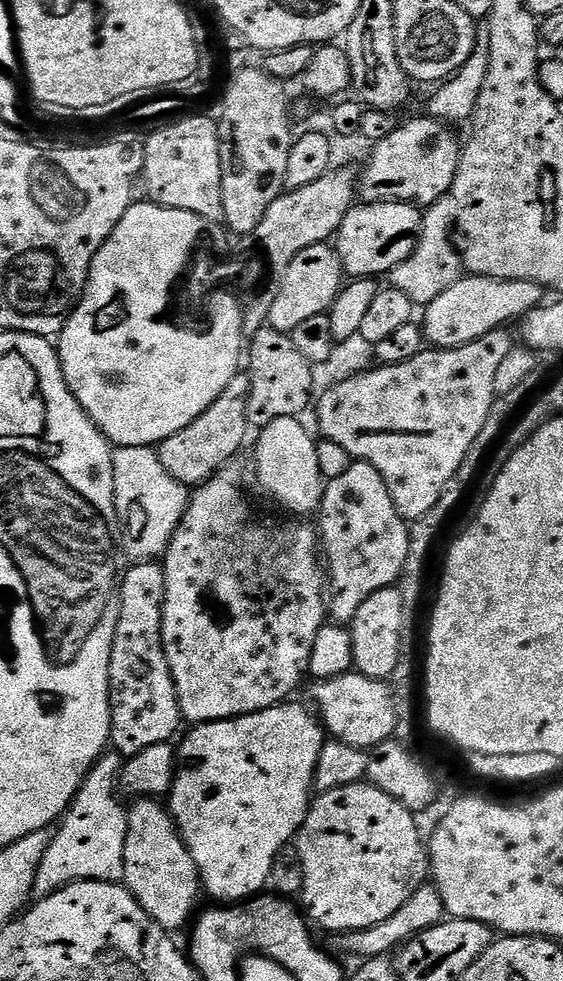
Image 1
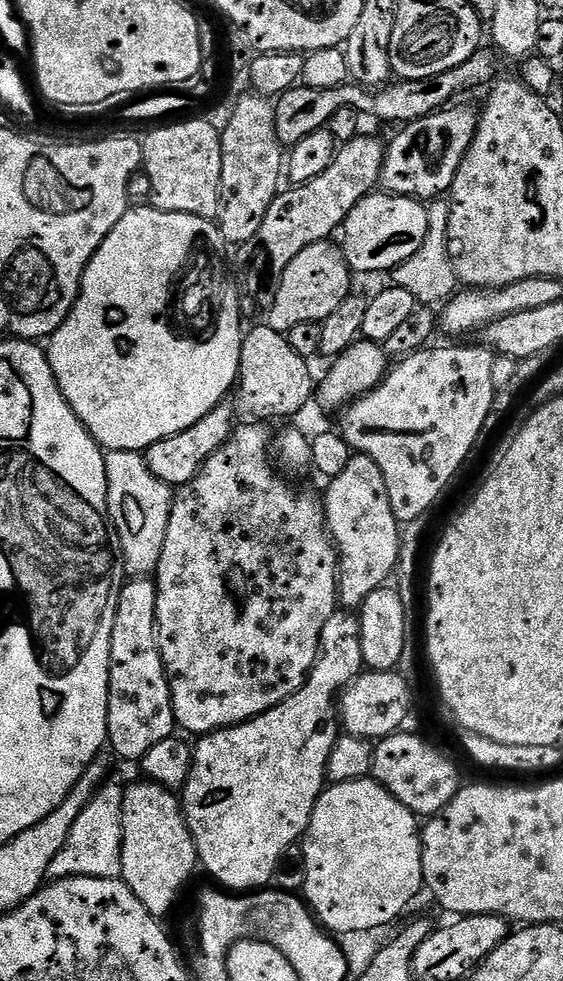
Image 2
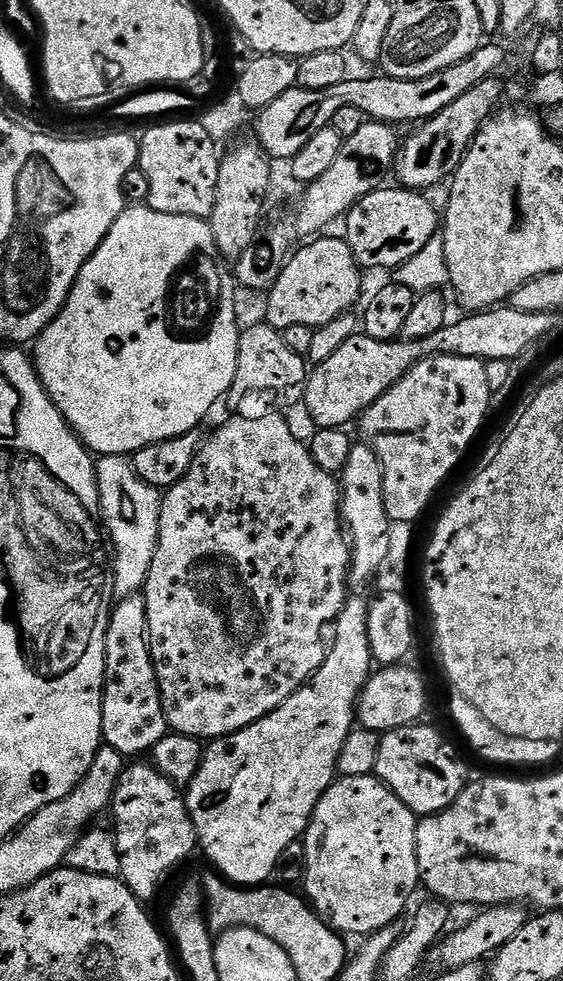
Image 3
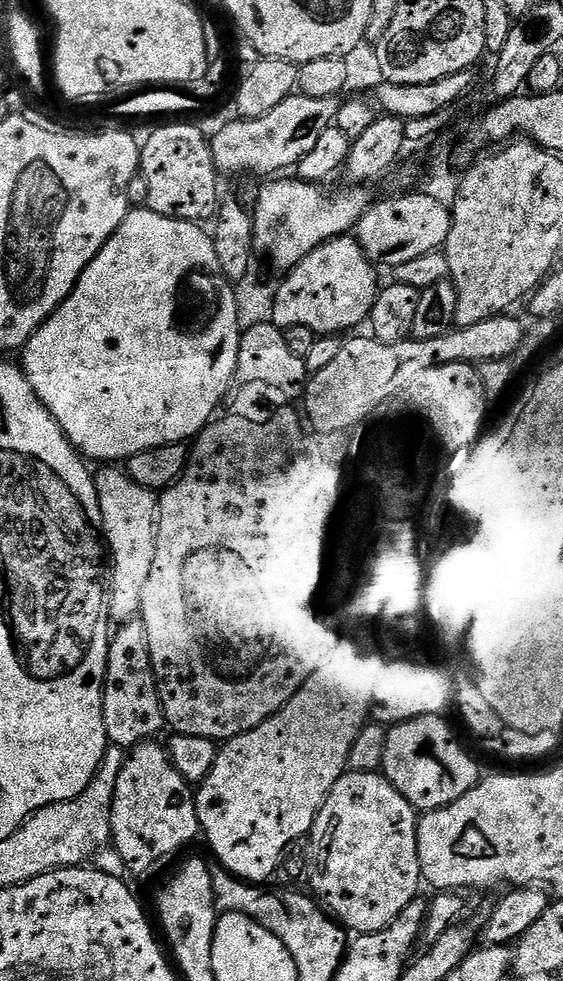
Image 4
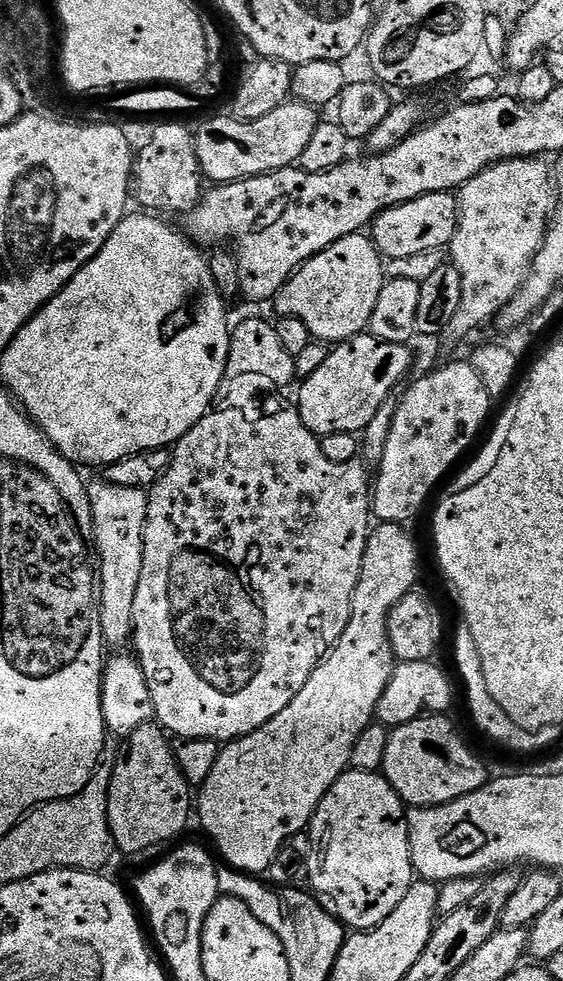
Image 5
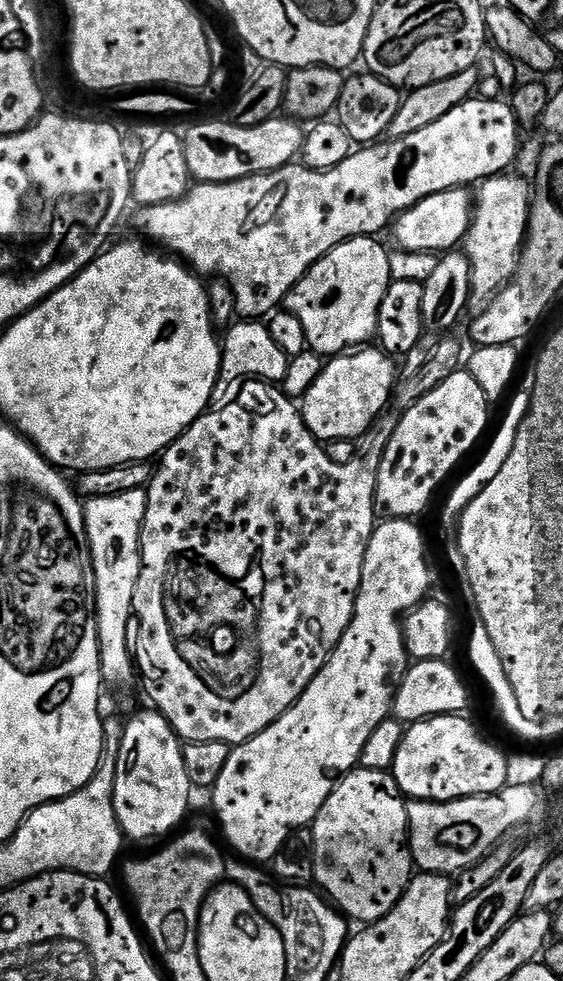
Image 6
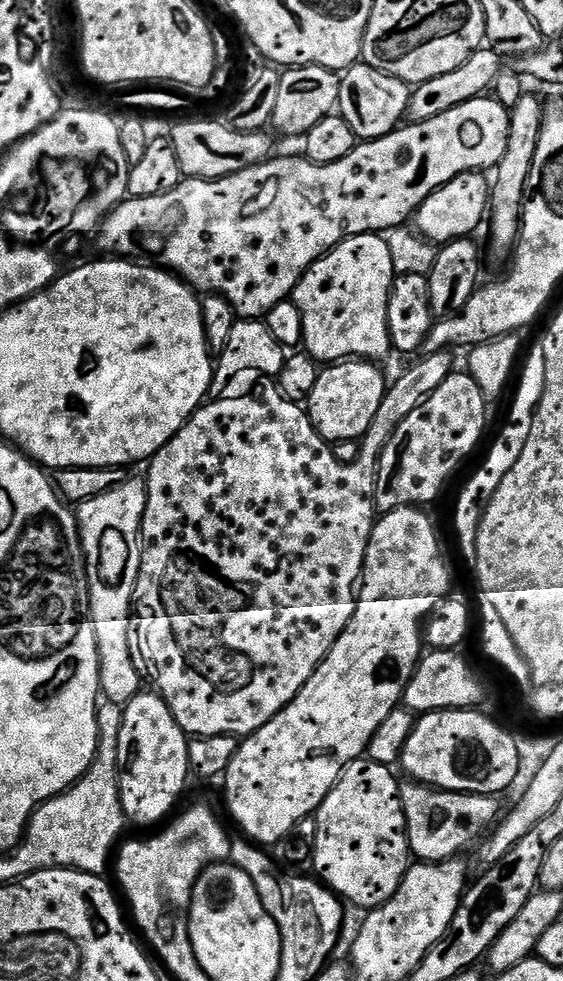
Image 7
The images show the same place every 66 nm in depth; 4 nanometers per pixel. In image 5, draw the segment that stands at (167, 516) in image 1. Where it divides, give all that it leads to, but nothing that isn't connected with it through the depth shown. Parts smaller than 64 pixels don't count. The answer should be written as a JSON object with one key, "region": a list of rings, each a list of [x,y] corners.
{"region":[[[107,482],[87,485],[88,497],[92,503],[92,529],[96,532],[96,551],[100,573],[100,625],[104,631],[105,645],[129,643],[134,614],[134,594],[138,594],[138,578],[142,578],[144,557],[144,523],[148,513],[148,492],[143,488],[127,488]]]}

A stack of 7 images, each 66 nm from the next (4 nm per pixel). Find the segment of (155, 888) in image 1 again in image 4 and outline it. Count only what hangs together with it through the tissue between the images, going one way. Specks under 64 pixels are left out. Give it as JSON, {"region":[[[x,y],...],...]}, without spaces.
{"region":[[[156,742],[138,744],[125,755],[124,764],[118,774],[118,782],[114,786],[110,826],[112,827],[111,847],[121,856],[127,871],[132,874],[154,867],[159,860],[174,855],[179,848],[186,847],[195,836],[201,835],[193,789],[182,778],[182,774],[174,770],[167,751],[161,745],[159,748]]]}

